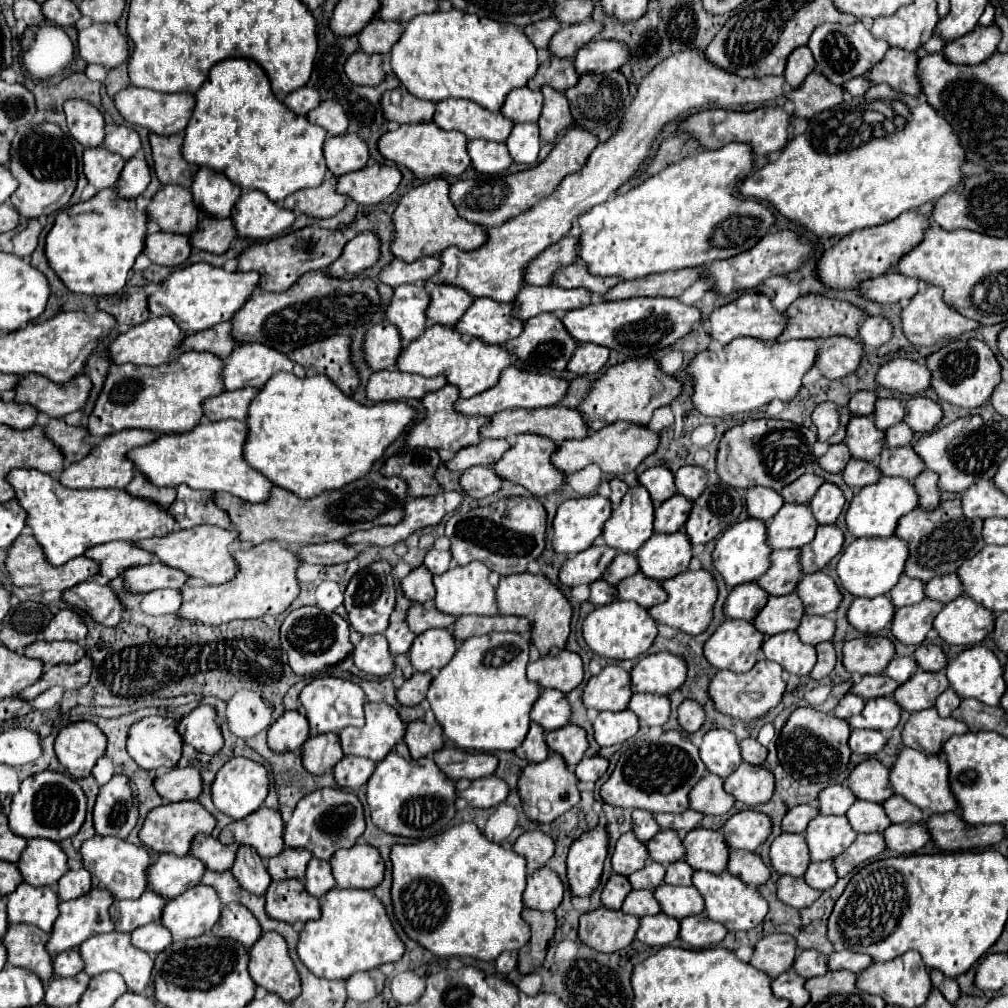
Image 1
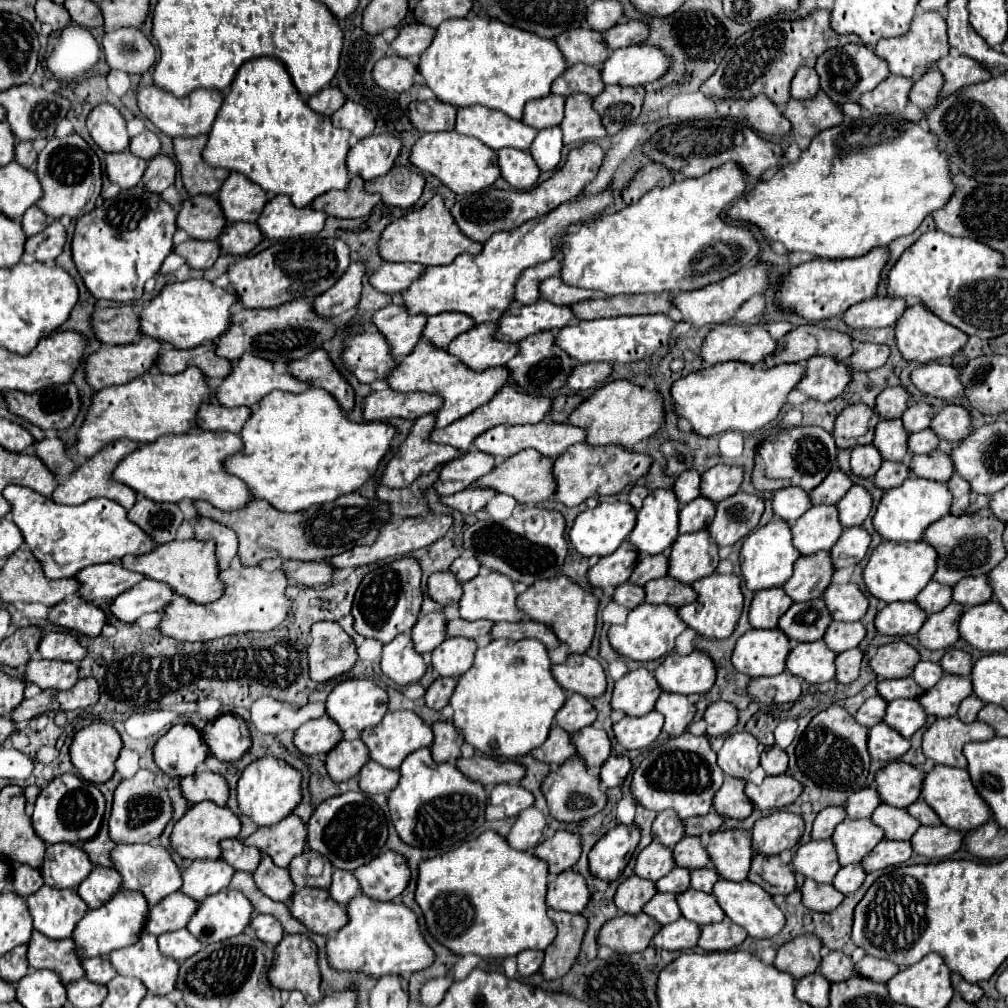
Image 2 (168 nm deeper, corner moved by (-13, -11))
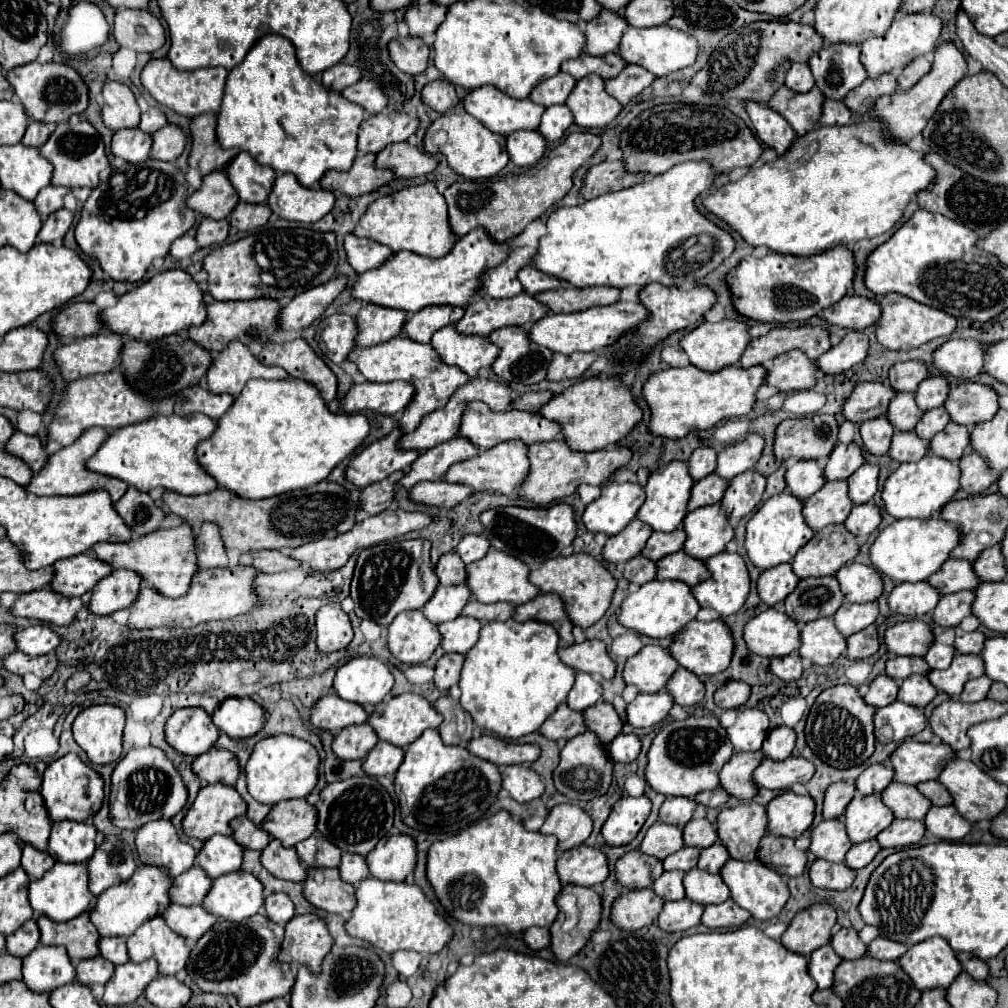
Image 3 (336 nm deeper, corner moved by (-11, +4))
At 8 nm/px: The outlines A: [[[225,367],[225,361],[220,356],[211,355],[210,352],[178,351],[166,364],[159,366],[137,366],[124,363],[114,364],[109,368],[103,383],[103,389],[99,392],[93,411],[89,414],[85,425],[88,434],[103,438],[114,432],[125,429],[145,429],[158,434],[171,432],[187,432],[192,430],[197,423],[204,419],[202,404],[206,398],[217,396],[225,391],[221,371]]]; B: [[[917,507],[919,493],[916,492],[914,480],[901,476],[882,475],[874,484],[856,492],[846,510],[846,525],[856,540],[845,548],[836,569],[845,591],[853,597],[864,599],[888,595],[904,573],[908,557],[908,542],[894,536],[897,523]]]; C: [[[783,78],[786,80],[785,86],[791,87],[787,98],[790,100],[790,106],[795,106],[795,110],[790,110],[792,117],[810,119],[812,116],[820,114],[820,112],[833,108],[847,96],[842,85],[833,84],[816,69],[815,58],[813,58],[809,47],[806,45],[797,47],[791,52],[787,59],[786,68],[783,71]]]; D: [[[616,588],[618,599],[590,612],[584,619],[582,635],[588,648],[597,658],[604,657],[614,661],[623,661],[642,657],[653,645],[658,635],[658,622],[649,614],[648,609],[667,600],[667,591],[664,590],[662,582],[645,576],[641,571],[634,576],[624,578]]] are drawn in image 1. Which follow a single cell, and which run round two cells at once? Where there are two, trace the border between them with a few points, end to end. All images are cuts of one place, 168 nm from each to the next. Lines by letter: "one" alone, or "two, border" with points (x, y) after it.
A: one
B: two, border (893, 536), (874, 536), (856, 538)
C: two, border (816, 70), (811, 71), (796, 87), (791, 88)
D: two, border (618, 599), (635, 601), (647, 609)

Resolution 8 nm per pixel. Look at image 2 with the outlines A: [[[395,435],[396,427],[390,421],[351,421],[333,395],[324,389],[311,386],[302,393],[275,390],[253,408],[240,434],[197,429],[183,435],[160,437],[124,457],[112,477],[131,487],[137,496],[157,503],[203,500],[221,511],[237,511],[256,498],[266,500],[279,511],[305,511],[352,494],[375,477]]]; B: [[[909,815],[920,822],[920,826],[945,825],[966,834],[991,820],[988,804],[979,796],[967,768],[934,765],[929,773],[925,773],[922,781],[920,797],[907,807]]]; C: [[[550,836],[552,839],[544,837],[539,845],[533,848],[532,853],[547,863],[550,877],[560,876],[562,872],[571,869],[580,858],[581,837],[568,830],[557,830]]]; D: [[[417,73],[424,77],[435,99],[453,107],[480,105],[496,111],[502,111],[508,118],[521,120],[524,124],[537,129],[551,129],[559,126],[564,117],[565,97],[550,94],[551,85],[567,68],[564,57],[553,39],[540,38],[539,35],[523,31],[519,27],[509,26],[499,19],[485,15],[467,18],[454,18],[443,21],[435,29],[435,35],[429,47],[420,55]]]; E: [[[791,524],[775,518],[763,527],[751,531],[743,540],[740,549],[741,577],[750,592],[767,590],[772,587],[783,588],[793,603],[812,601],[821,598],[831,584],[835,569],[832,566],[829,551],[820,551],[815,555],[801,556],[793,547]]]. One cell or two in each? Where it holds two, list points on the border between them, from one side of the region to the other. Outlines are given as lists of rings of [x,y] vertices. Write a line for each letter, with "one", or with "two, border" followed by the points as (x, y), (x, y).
A: two, border (239, 434), (243, 449), (229, 458), (224, 467), (249, 488), (253, 497)
B: two, border (919, 798), (935, 813), (941, 823)
C: one
D: two, border (549, 94), (529, 100), (523, 106), (521, 119)
E: two, border (801, 556), (793, 563), (791, 575), (783, 587)

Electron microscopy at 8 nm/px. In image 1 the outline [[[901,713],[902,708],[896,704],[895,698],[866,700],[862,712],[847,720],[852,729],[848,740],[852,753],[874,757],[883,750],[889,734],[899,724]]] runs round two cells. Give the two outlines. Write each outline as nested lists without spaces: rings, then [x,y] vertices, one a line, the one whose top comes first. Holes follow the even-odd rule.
[[[880,697],[866,700],[860,714],[848,719],[851,729],[873,729],[880,732],[891,734],[900,721],[902,708],[896,704],[895,698]]]
[[[852,729],[848,740],[852,753],[858,753],[874,757],[877,752],[883,750],[888,742],[889,734],[880,732],[880,730]]]

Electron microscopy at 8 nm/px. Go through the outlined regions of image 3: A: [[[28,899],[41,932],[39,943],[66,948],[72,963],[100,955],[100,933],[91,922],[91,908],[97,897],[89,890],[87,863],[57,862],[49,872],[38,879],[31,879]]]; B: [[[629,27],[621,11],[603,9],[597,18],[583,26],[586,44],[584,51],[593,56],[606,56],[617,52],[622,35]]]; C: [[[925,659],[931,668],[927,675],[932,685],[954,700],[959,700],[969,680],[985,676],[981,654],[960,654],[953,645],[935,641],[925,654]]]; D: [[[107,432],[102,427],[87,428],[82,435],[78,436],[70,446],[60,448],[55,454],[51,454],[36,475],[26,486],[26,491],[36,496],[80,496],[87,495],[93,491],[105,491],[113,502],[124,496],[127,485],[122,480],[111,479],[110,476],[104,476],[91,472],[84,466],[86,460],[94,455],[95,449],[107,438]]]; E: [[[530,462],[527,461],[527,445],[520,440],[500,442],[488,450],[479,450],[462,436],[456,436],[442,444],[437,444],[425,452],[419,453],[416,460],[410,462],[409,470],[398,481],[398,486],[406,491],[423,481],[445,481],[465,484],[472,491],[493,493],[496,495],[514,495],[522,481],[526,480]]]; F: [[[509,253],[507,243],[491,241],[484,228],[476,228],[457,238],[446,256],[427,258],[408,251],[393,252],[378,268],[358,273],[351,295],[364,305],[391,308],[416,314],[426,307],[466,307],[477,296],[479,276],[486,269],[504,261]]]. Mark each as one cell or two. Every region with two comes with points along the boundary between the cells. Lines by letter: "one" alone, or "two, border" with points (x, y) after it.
A: two, border (89, 910), (64, 922), (55, 921), (47, 915), (36, 917)
B: one
C: two, border (957, 653), (952, 658), (948, 667), (931, 669)
D: one
E: two, border (481, 451), (474, 457), (456, 461), (445, 472), (443, 480)
F: one

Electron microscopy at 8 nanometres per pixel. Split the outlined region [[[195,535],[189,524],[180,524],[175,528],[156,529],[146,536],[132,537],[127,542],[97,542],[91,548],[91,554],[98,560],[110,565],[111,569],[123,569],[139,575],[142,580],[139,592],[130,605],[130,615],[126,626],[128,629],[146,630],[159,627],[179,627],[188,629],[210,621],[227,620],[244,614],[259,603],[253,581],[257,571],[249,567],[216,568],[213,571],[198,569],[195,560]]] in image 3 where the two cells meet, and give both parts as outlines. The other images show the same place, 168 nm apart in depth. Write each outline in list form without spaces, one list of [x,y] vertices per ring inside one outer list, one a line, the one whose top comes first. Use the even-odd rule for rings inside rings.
[[[180,524],[175,528],[156,529],[146,536],[132,537],[127,542],[97,542],[91,548],[91,554],[98,560],[110,565],[111,569],[123,569],[139,575],[140,579],[151,584],[152,590],[168,598],[184,596],[190,587],[192,577],[197,572],[195,560],[195,535],[189,524]]]
[[[249,567],[216,568],[213,571],[197,570],[192,577],[186,594],[179,598],[168,598],[152,590],[151,584],[141,581],[139,592],[130,605],[128,629],[146,630],[159,627],[179,627],[188,629],[210,621],[227,620],[244,614],[259,603],[253,581],[257,571]]]

